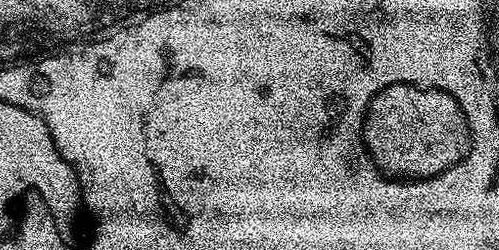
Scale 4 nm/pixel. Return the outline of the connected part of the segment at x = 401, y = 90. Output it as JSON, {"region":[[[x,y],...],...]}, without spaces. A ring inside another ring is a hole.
{"region":[[[400,83],[388,86],[371,100],[365,112],[364,147],[377,171],[393,179],[420,179],[467,159],[472,132],[458,102],[445,91]]]}

